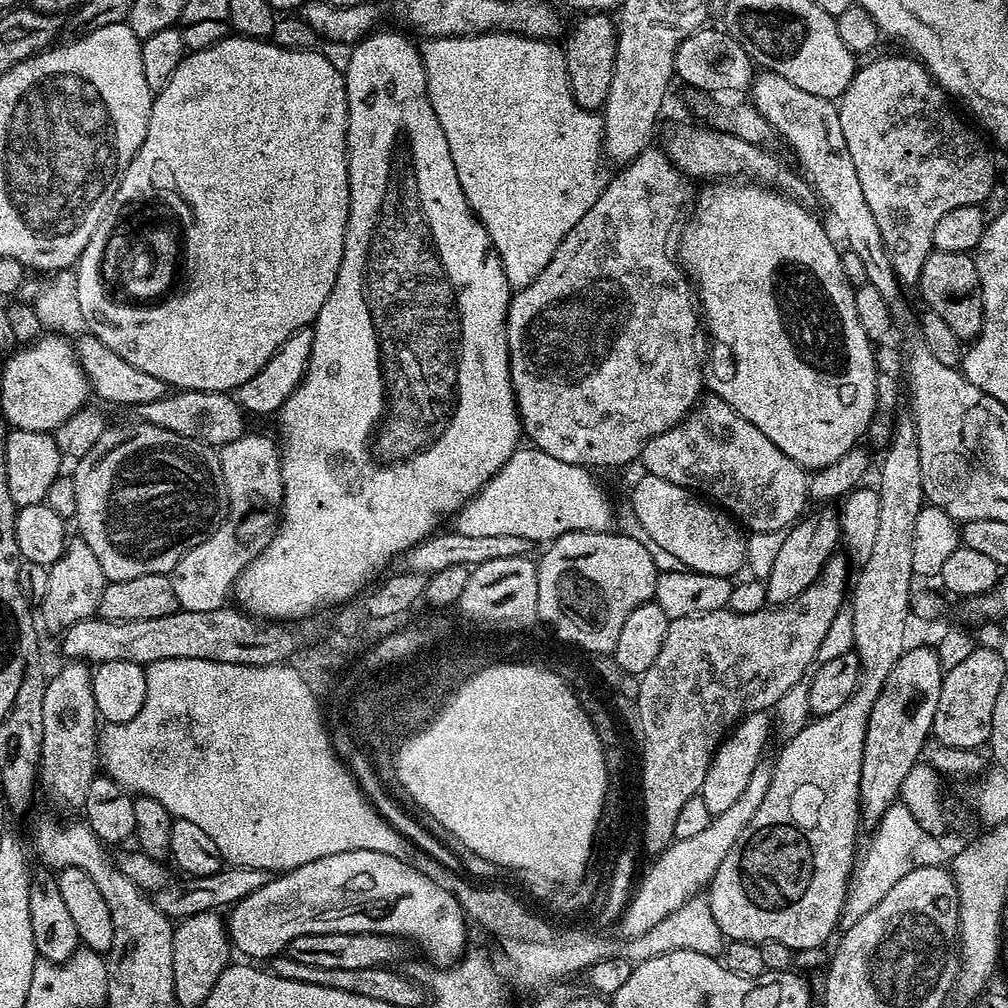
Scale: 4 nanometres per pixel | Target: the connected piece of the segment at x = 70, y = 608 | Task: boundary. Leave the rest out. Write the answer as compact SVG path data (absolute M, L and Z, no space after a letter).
M69 539L66 550L58 558L58 562L54 562L48 568L46 598L42 598L38 606L39 619L57 624L57 629L60 630L74 626L83 620L93 619L99 613L105 583L102 565L98 562L98 558L94 558L94 550L90 550L85 540Z

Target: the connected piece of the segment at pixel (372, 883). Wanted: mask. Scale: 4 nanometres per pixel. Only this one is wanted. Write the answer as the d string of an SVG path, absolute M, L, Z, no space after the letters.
M374 850L330 854L326 858L306 862L289 872L277 875L268 885L231 905L226 916L228 939L233 949L244 955L241 957L264 962L281 955L288 944L294 942L294 938L302 938L304 934L373 932L379 936L403 938L408 942L420 940L421 948L433 960L433 965L451 966L466 952L466 917L456 897L433 877L432 880L423 876L412 862L399 860L390 854L378 854Z

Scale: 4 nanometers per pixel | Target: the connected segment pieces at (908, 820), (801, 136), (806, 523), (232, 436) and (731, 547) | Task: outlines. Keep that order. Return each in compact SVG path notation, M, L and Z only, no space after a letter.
M903 802L891 804L884 817L875 825L874 831L876 833L868 840L868 849L865 852L863 849L854 868L842 917L844 928L854 926L862 914L870 914L870 910L874 910L874 906L878 906L878 902L882 902L882 898L894 890L898 878L906 878L910 870L935 868L945 863L944 848L939 844L941 841L918 826L914 814L910 814Z
M761 71L750 85L751 92L752 105L762 114L762 118L766 118L766 122L770 122L773 133L788 143L789 150L800 163L799 171L815 189L819 203L824 203L832 211L833 218L840 223L840 228L848 239L847 247L858 254L858 258L862 258L866 265L868 283L874 286L874 290L882 293L882 298L886 298L888 304L895 305L902 285L894 274L894 266L890 266L878 222L874 222L874 214L870 214L870 205L862 194L858 169L854 167L854 158L850 158L846 137L842 135L839 107L831 100L818 98L818 94L798 90L794 82L786 82L786 78L773 72Z
M835 511L820 512L817 516L805 515L795 526L787 529L781 548L774 554L774 566L764 585L767 603L772 606L789 604L802 590L806 590L824 568L826 561L837 551L836 543L842 540L840 517Z
M183 390L165 394L158 402L139 405L139 419L145 424L162 426L174 434L194 438L203 444L223 446L242 438L246 434L246 413L235 395L226 392L186 392Z
M647 474L641 475L641 477L641 480L636 484L636 489L632 492L630 512L635 516L636 521L644 527L646 534L650 534L652 541L658 546L662 546L662 550L674 554L674 558L678 558L678 562L682 562L685 569L702 574L732 578L735 577L734 574L739 568L745 567L746 536L741 525L729 513L687 488L674 486L674 482L666 482L662 478Z

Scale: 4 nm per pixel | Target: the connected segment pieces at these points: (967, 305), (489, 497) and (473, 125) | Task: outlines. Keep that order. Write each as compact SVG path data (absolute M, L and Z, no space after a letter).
M935 250L929 252L920 271L918 291L920 291L921 298L928 303L925 304L927 311L940 315L950 325L950 330L954 330L954 334L961 342L975 340L982 330L984 307L976 261L969 253Z
M535 446L517 447L496 475L456 513L455 531L477 536L518 534L533 542L551 542L567 532L607 532L613 527L612 504L591 471L558 462Z
M482 32L478 36L437 36L429 39L425 44L428 45L423 45L422 55L424 58L424 69L426 70L426 82L428 83L428 97L434 106L434 114L438 114L438 122L442 126L442 134L446 134L446 142L450 142L450 158L454 162L454 170L458 170L458 182L462 182L462 194L466 194L466 202L472 207L472 213L480 219L486 234L490 234L492 244L500 256L502 270L508 279L509 289L519 290L530 286L534 282L534 278L538 278L538 274L542 274L542 270L546 270L550 258L554 258L554 254L558 250L558 246L566 238L566 234L570 234L570 230L574 230L574 226L578 226L578 222L586 214L586 210L590 210L590 206L594 206L594 202L598 202L600 193L604 191L606 175L604 176L603 170L600 169L600 160L602 164L602 157L604 156L603 115L597 114L591 108L583 108L576 104L576 100L572 97L572 91L570 90L570 78L566 74L564 49L559 43L556 45L556 42L553 42L551 39L536 40L533 36L517 36L514 32Z

